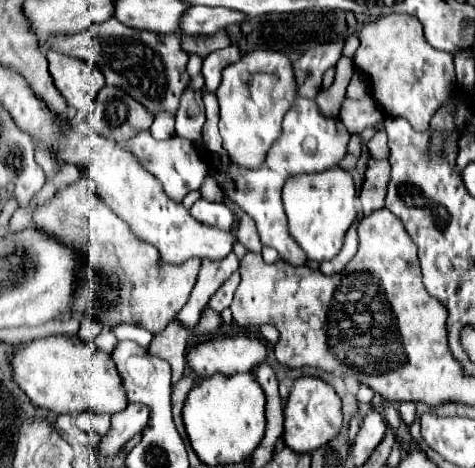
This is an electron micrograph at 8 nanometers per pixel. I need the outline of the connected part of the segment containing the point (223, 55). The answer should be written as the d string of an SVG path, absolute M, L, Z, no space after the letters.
M229 45L225 49L213 51L209 57L203 59L203 75L205 75L205 89L215 93L219 83L221 83L221 71L231 65L237 63L237 59L241 59L241 49L237 45Z

